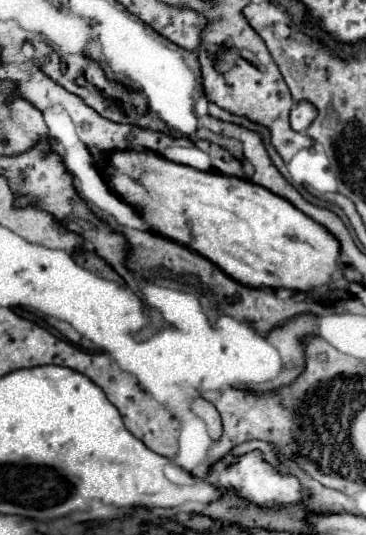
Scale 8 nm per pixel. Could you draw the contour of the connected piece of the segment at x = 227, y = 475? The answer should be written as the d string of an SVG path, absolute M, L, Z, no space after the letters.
M248 453L240 459L234 459L232 455L228 455L224 461L220 461L218 465L214 465L214 469L218 469L218 479L216 485L220 489L238 489L238 493L242 497L246 497L252 503L258 503L262 507L270 507L270 505L290 505L290 503L298 503L304 497L304 491L300 487L300 483L294 477L284 477L278 475L266 461L262 461L260 453Z

